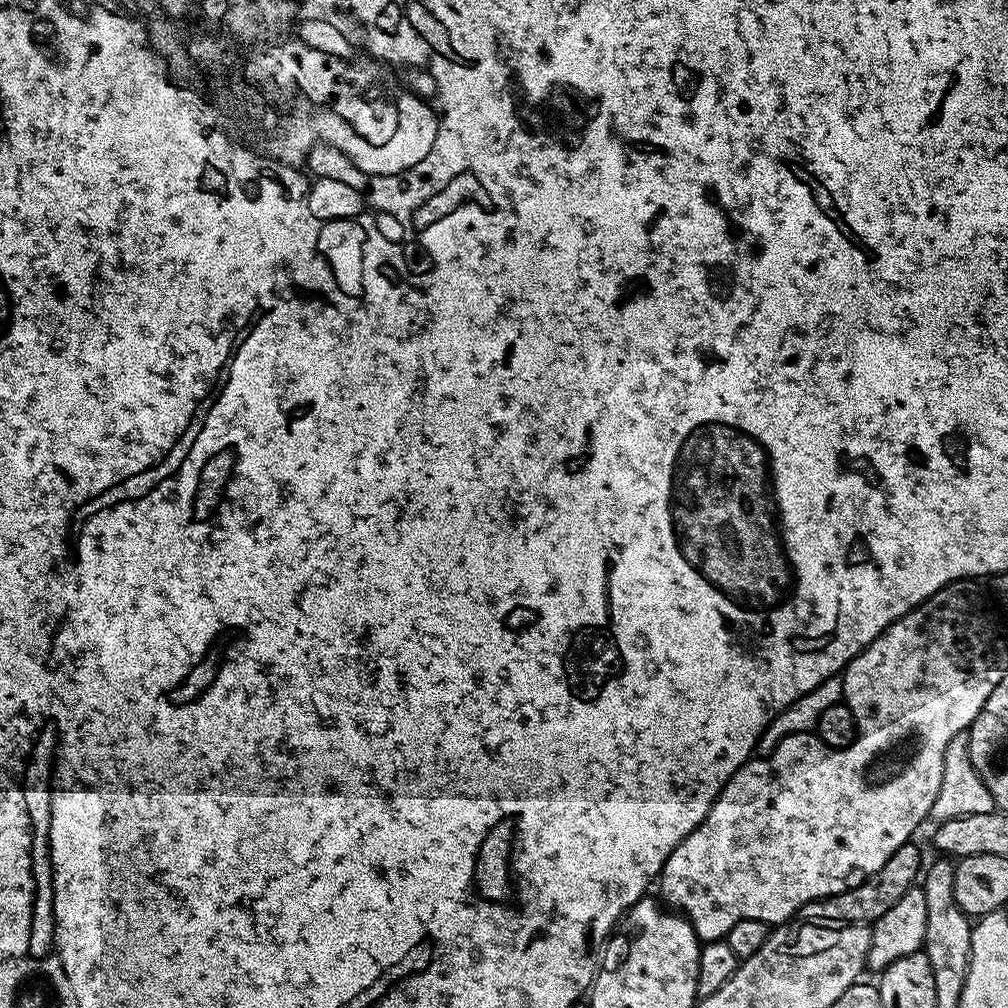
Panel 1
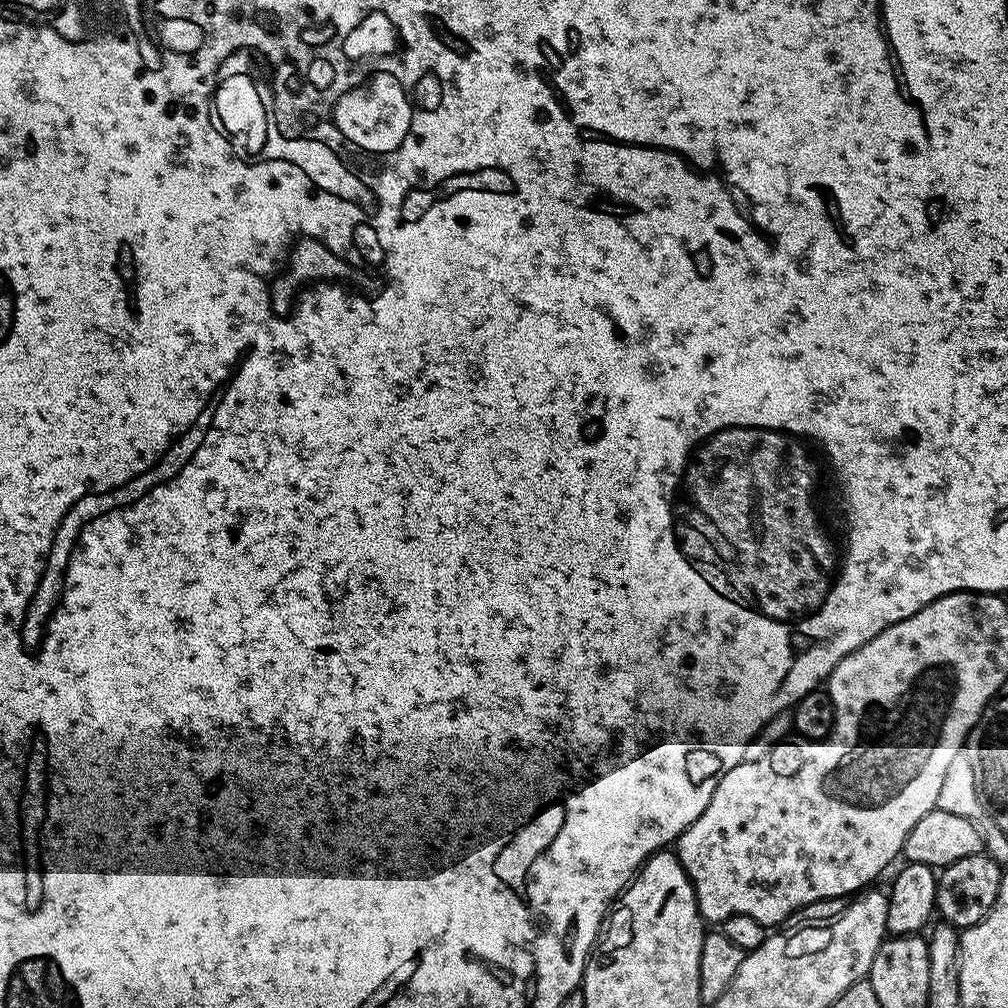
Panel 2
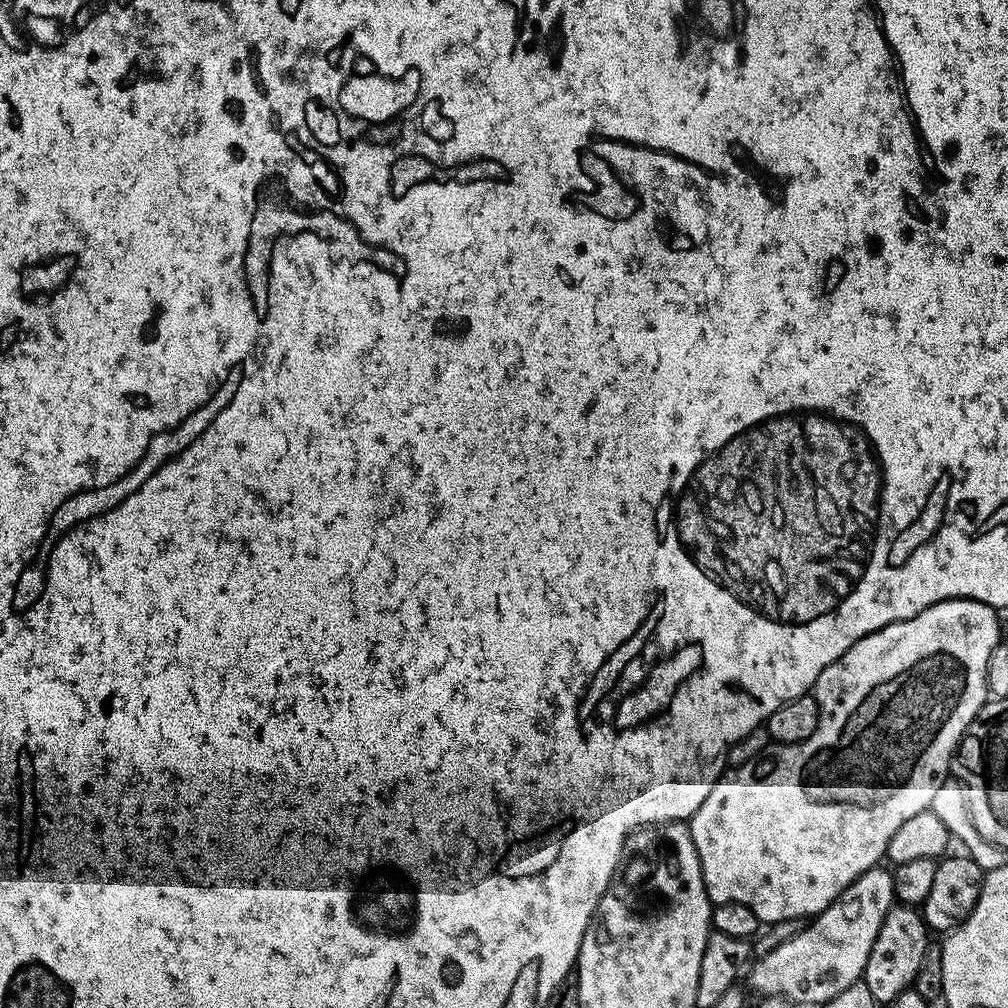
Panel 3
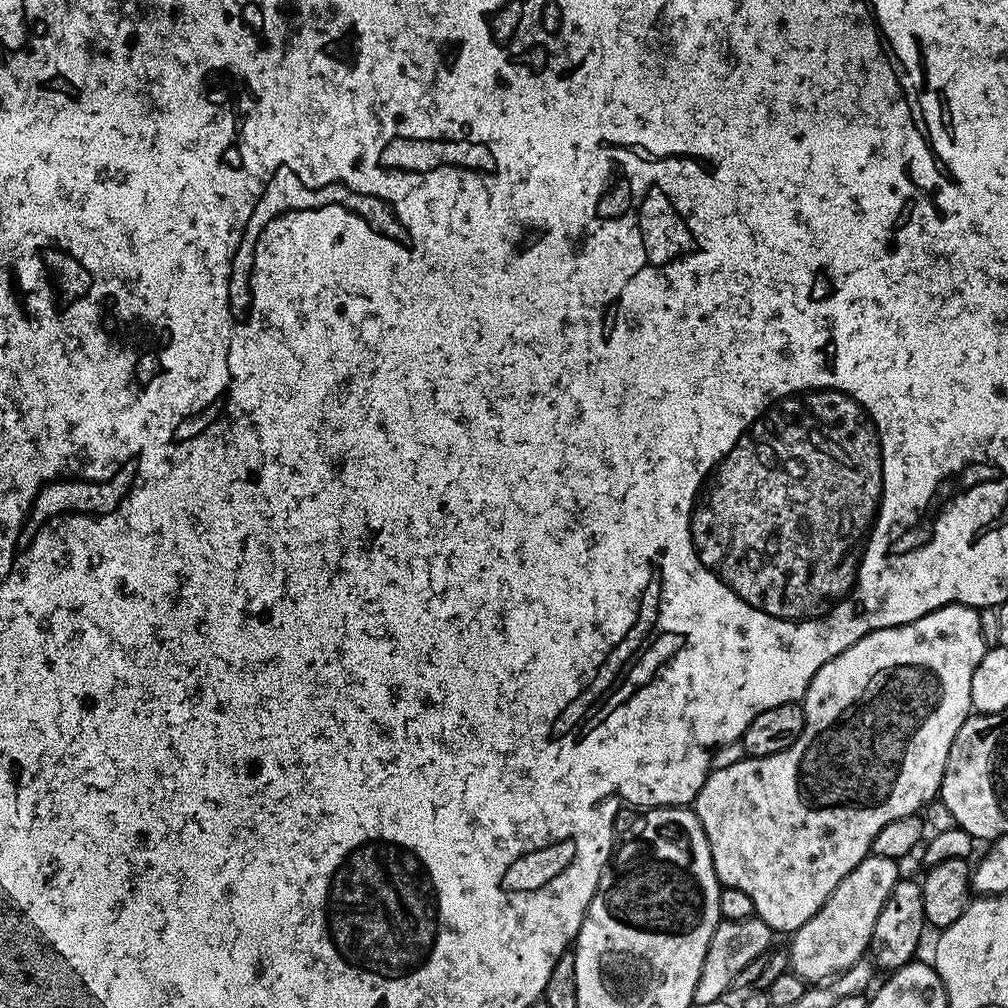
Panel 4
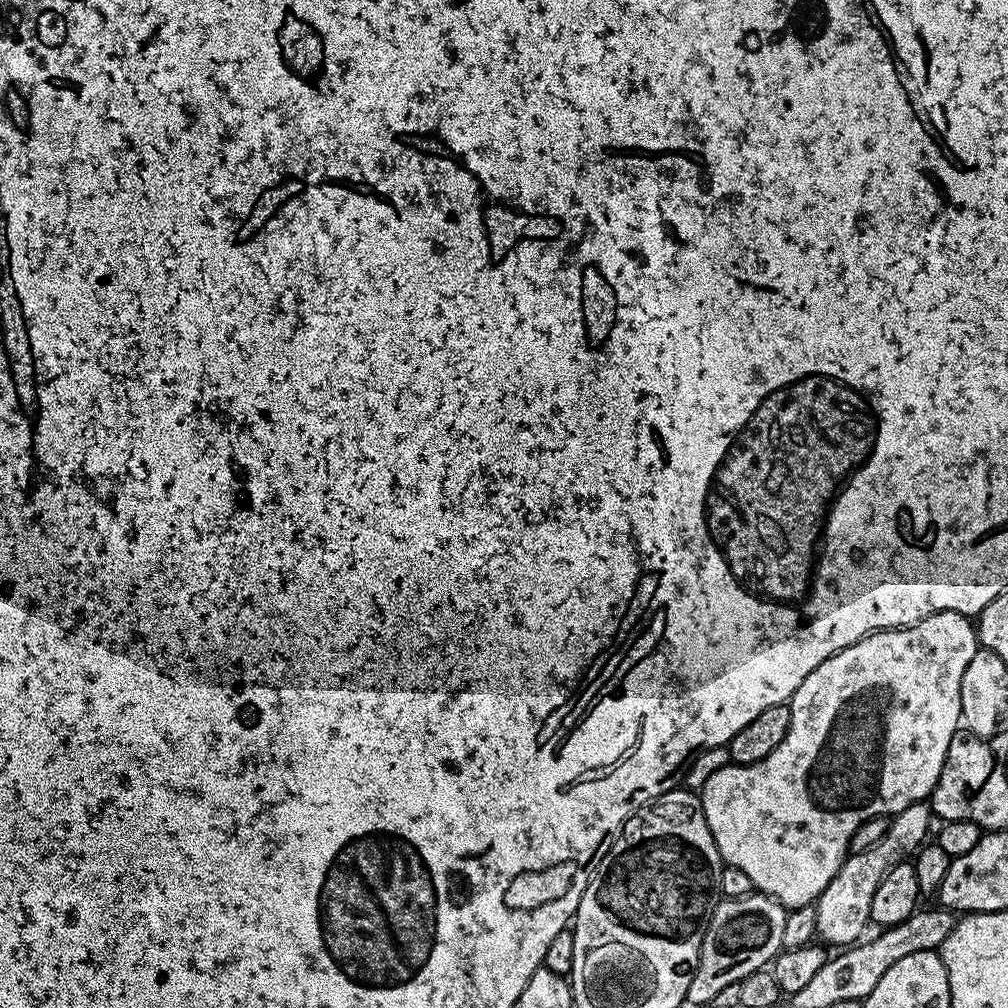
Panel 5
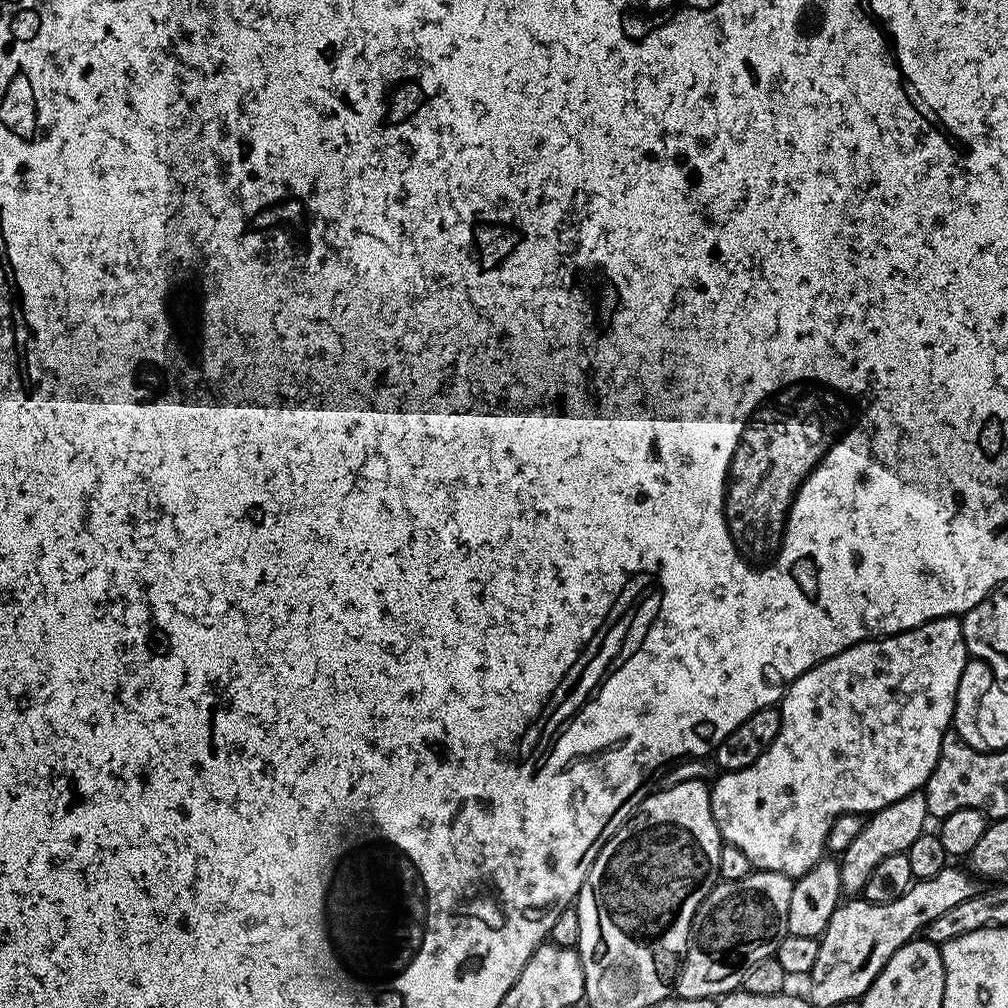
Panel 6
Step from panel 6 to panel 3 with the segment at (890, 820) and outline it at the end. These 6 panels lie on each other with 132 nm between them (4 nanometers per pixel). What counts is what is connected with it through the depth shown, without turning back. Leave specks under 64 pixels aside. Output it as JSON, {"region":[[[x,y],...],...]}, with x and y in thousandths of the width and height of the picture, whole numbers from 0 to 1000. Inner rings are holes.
{"region":[[[870,859],[859,863],[859,867],[855,867],[847,874],[842,881],[837,884],[830,893],[823,898],[821,902],[813,906],[813,909],[809,910],[794,926],[788,931],[784,931],[780,935],[776,935],[776,938],[772,938],[768,942],[764,942],[759,948],[753,949],[745,957],[744,963],[741,965],[742,972],[746,975],[746,980],[750,983],[750,986],[754,988],[779,988],[786,992],[787,997],[794,998],[794,996],[810,996],[810,998],[816,998],[823,990],[827,990],[827,986],[835,986],[835,982],[839,982],[839,978],[850,975],[856,969],[857,959],[859,958],[859,950],[863,950],[863,942],[867,938],[867,931],[871,931],[871,923],[875,919],[875,915],[879,911],[879,907],[883,904],[889,893],[889,888],[887,887],[887,875],[885,874],[884,864],[880,860]]]}

